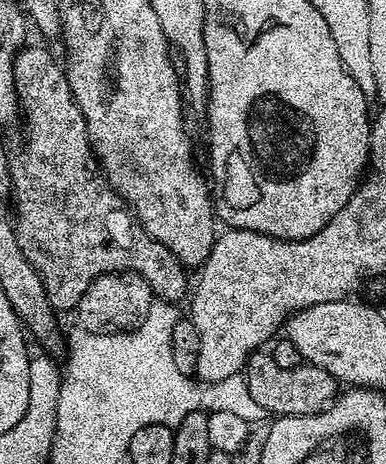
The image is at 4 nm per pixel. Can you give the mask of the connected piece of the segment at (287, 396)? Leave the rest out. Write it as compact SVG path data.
M266 351L250 354L244 376L256 403L260 403L260 407L267 414L274 413L275 418L318 413L331 404L340 393L339 380L328 371L309 363L285 369Z

